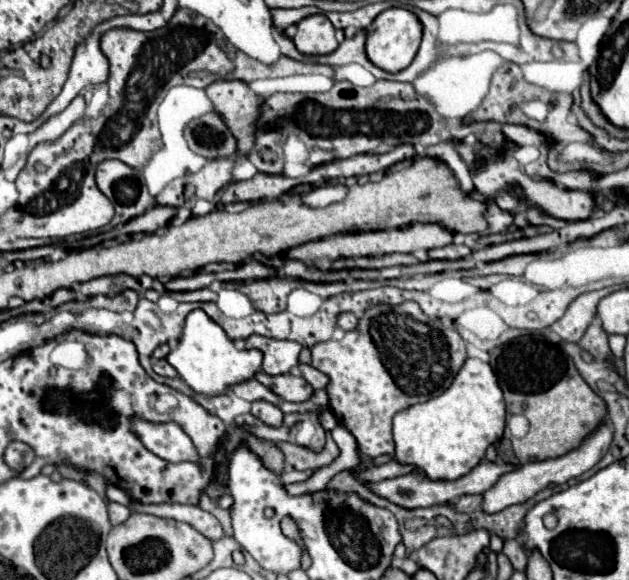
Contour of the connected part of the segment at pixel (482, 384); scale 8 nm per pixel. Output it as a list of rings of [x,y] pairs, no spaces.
[[[468,357],[444,393],[394,415],[394,457],[400,463],[428,471],[432,479],[460,479],[460,475],[476,467],[484,459],[486,449],[502,437],[504,419],[506,405],[494,369],[490,363]]]

